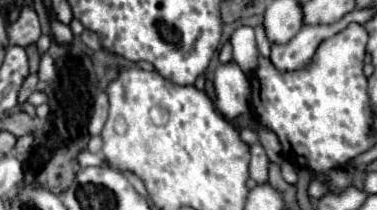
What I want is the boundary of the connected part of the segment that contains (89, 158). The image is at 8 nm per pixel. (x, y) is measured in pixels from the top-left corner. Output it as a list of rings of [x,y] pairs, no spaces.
[[[83,151],[79,157],[79,165],[85,169],[85,167],[93,167],[93,165],[105,165],[105,159],[101,155],[95,155],[95,153],[89,153],[89,151]]]

